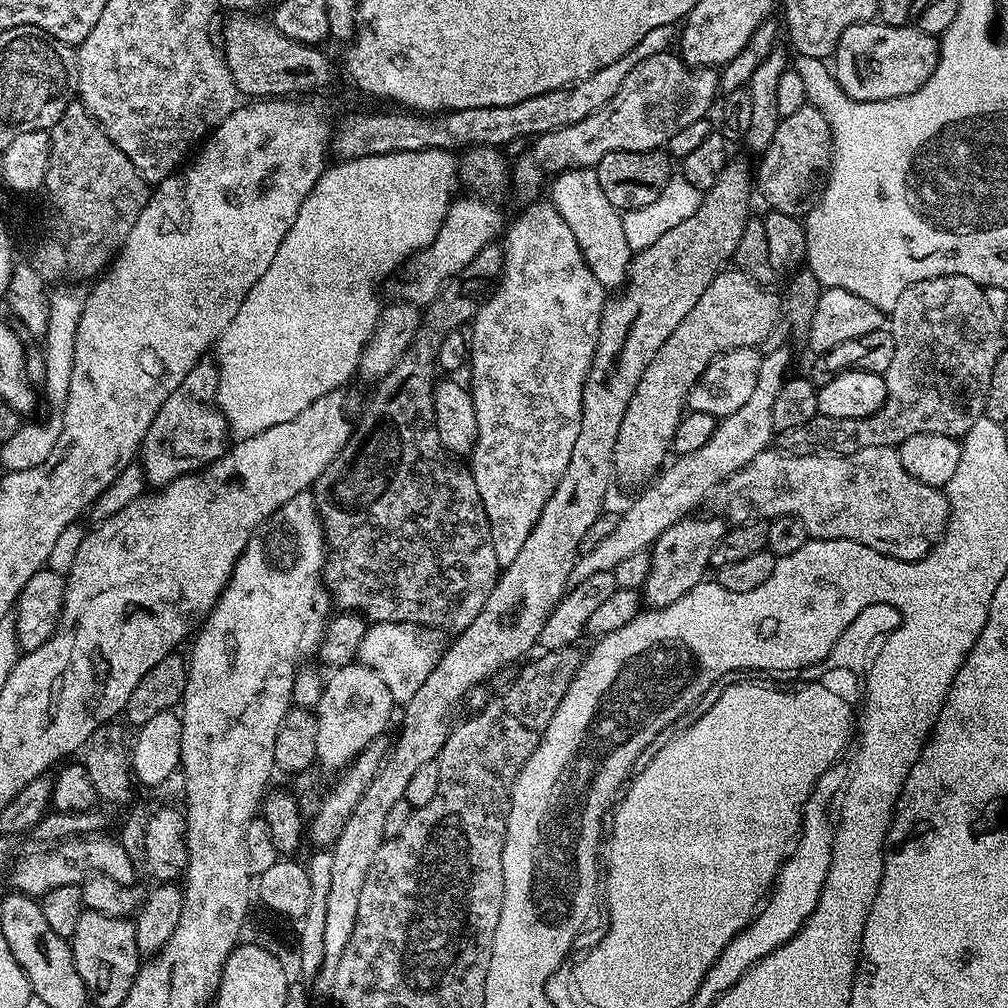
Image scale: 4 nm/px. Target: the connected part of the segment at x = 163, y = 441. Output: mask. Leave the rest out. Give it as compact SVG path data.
M201 358L194 366L194 370L190 370L190 374L182 378L178 390L174 390L174 394L170 394L170 398L162 402L162 410L154 414L154 422L150 422L150 430L146 430L146 438L141 442L138 453L138 460L147 483L149 480L152 486L169 484L174 482L174 478L207 468L219 456L224 455L230 444L230 433L226 418L220 413L220 407L216 404L219 381L220 369L217 368L215 359Z

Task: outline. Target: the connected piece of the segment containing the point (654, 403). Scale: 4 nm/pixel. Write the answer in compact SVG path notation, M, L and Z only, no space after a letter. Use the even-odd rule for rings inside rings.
M721 270L706 286L694 310L678 322L678 330L662 342L662 350L650 358L650 366L638 378L634 398L626 406L618 438L614 442L614 476L624 484L649 483L665 467L670 456L674 430L684 417L690 390L700 375L723 352L756 348L776 328L782 316L782 304L771 287L758 284L739 270Z

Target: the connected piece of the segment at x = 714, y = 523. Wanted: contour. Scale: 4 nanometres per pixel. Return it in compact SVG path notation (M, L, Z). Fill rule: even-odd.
M689 514L684 519L674 522L670 530L666 530L652 543L650 549L652 561L650 574L642 589L642 600L649 609L665 608L678 598L685 596L694 586L698 586L710 572L710 554L714 554L714 546L722 542L726 524L719 515L696 516Z

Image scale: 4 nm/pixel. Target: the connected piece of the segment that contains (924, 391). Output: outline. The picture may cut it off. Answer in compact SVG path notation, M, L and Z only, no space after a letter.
M962 274L935 276L934 278L926 278L922 282L914 282L910 286L906 286L906 290L902 290L894 310L890 313L890 331L894 338L894 359L890 362L890 366L886 371L882 373L886 382L886 402L884 405L874 414L870 414L861 420L858 418L826 418L818 414L813 420L806 422L806 426L794 426L794 430L786 430L779 433L774 440L775 447L779 451L789 452L792 456L845 456L846 454L854 454L859 448L890 448L899 446L903 440L910 438L914 434L946 434L947 436L957 438L964 437L970 430L970 426L974 426L974 422L978 422L978 418L984 415L986 394L990 390L990 374L994 374L994 362L998 362L998 354L1006 351L1006 337L1000 329L1000 316L998 312L992 309L992 304L988 301L987 294L989 295L981 285L975 284L974 281Z

